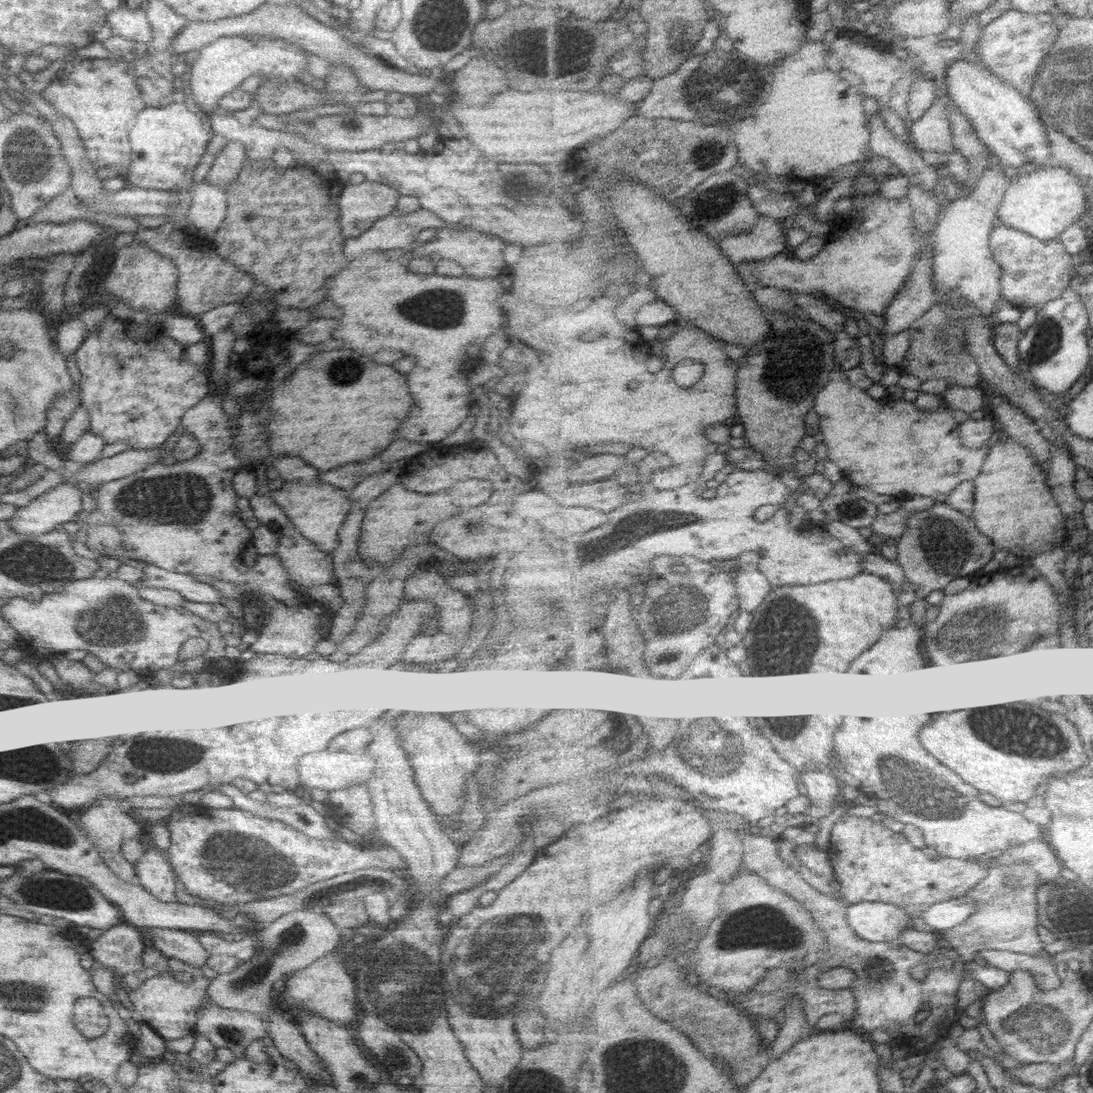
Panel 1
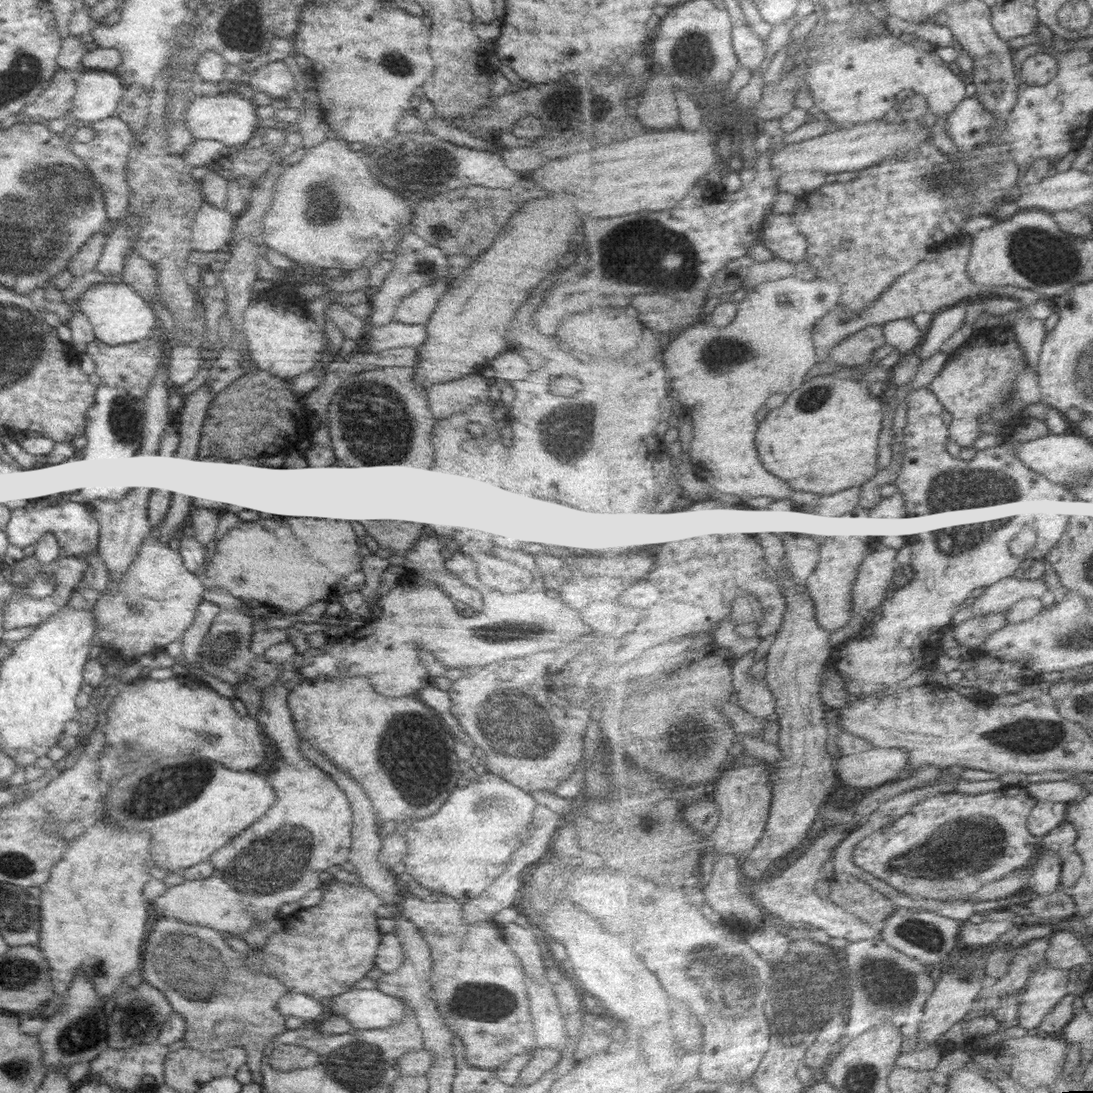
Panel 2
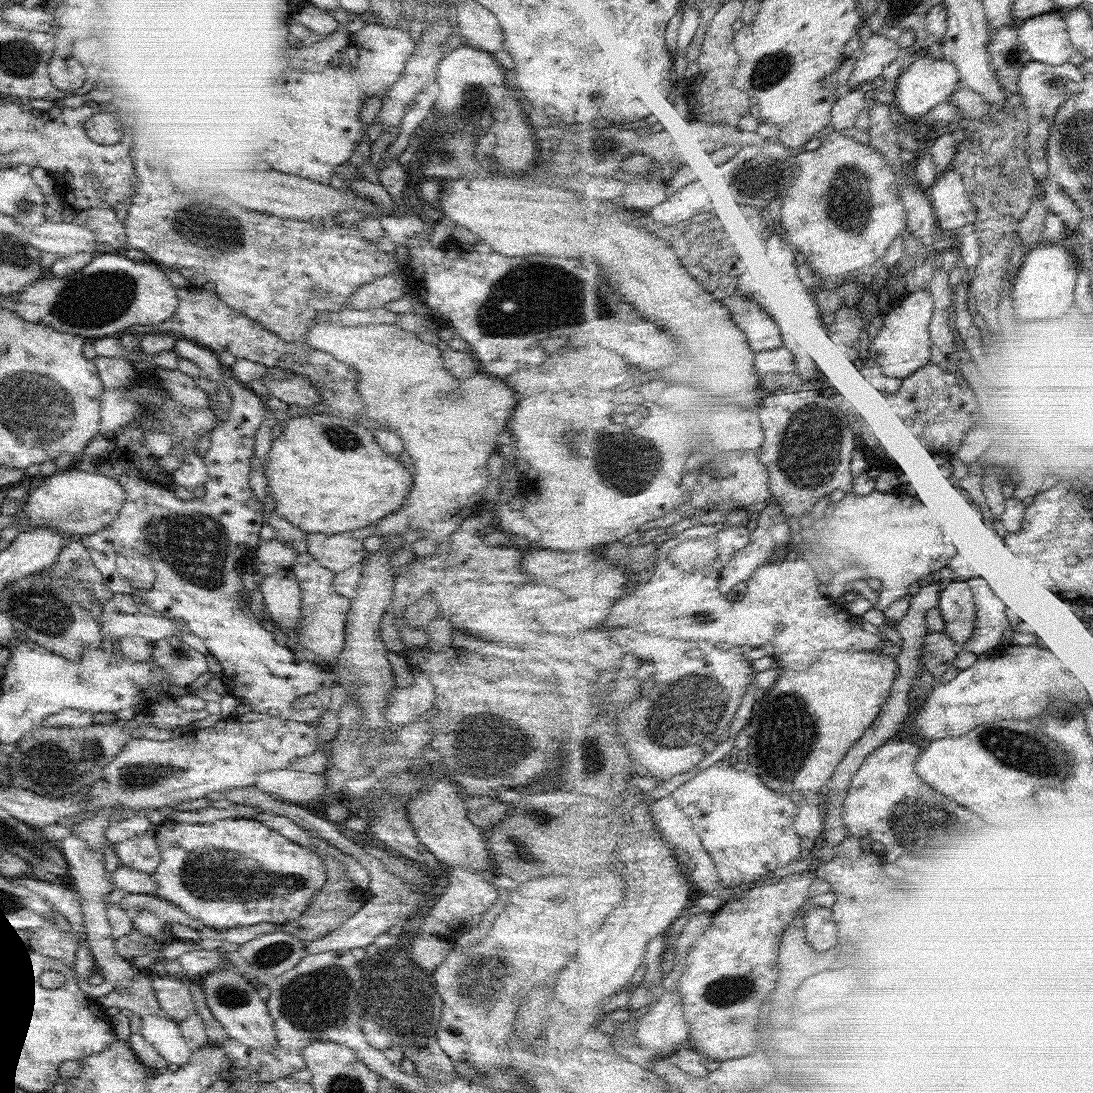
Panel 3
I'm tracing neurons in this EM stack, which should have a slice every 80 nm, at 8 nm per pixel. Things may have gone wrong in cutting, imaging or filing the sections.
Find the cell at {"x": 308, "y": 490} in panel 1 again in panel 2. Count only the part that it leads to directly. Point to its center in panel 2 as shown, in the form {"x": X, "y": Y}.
{"x": 831, "y": 586}

